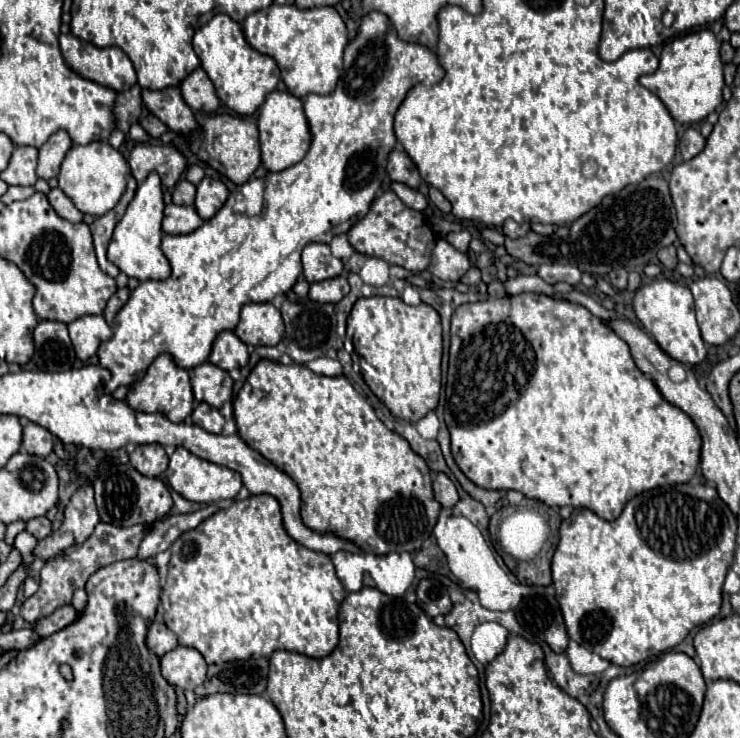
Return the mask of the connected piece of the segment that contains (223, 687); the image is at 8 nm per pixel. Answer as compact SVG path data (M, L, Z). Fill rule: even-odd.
M249 658L225 664L211 664L205 684L195 688L199 698L229 692L229 694L263 694L267 684L267 658Z

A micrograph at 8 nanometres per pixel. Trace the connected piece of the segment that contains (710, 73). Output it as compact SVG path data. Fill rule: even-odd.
M697 30L677 36L663 46L659 68L653 74L641 76L639 82L657 94L669 108L671 116L681 124L703 122L723 102L723 62L719 56L719 42L711 30Z

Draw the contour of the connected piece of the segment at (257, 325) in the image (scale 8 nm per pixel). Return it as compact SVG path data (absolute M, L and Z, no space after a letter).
M245 304L235 334L253 346L275 346L285 332L281 312L271 304Z

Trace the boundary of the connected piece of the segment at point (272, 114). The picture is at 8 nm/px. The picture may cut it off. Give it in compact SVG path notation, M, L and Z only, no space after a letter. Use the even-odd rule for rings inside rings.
M273 90L267 96L263 106L259 108L257 127L261 134L261 138L259 138L261 160L269 172L279 172L279 170L285 170L285 168L297 164L311 146L311 130L309 130L307 116L303 112L303 102L301 102L301 98L293 96L291 92Z

